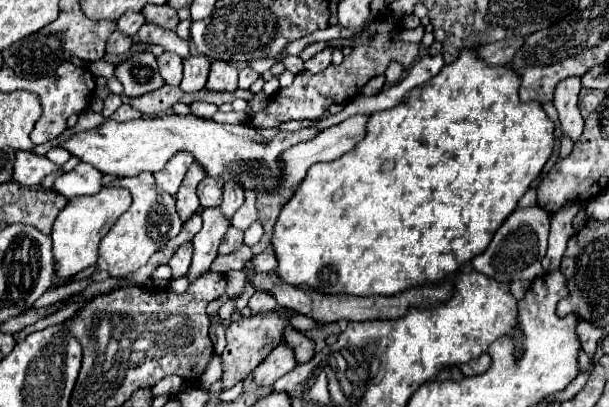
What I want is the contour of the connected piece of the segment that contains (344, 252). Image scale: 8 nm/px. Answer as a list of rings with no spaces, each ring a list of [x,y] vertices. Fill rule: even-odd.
[[[465,49],[453,65],[445,65],[439,75],[427,81],[423,87],[415,87],[405,95],[405,99],[389,109],[371,115],[371,125],[367,127],[367,137],[355,145],[347,155],[329,163],[317,163],[309,169],[305,179],[295,189],[293,197],[283,205],[271,237],[271,247],[277,257],[277,275],[289,285],[309,285],[319,293],[349,293],[349,295],[397,295],[415,285],[437,285],[449,279],[457,269],[471,261],[475,255],[483,253],[489,245],[497,227],[513,213],[517,201],[525,195],[531,181],[541,173],[553,151],[553,123],[545,115],[539,103],[521,103],[519,95],[519,75],[505,67],[489,67],[475,57],[475,51]]]

